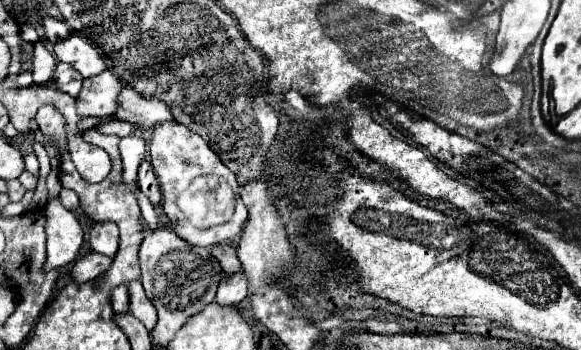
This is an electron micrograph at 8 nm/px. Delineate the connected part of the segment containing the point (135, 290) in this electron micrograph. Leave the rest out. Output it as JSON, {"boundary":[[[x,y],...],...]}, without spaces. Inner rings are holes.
{"boundary":[[[132,281],[128,285],[128,293],[130,293],[130,313],[136,319],[140,319],[148,331],[152,331],[154,325],[156,325],[156,309],[148,301],[148,297],[144,295],[142,283],[140,281]]]}

